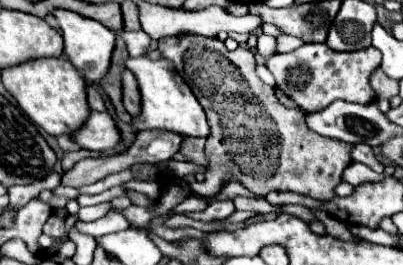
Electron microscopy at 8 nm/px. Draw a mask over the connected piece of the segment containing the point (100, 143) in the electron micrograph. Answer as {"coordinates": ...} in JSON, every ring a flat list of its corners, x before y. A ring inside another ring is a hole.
{"coordinates":[[92,111,88,121,78,129,72,137,82,149,94,149,94,151,106,151,120,145,122,135,116,127,110,113,98,113]]}

